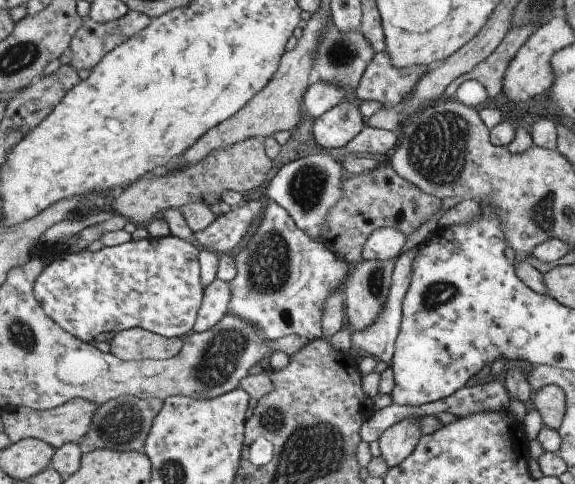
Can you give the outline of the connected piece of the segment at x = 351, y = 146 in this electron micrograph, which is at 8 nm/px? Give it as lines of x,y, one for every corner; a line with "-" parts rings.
365,126
357,136
353,136
345,146
351,154
389,154
397,145
397,131
378,130

